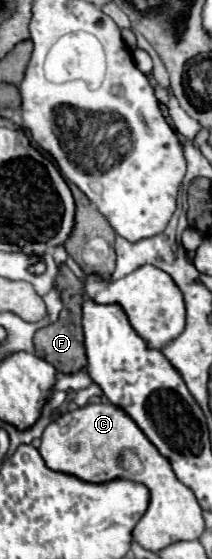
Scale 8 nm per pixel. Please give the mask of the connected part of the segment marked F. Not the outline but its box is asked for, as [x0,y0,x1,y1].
[34,263,86,373]

